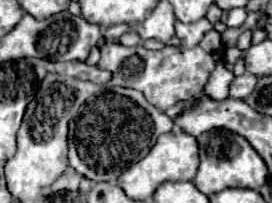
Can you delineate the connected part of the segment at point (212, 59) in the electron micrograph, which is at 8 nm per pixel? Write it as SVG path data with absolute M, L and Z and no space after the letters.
M211 30L195 48L185 48L185 50L177 46L165 46L165 50L145 50L143 46L127 48L119 42L109 42L101 48L99 66L113 72L109 86L141 90L153 106L157 106L159 110L167 110L181 100L191 100L203 94L209 74L223 58L223 52L225 46L221 42L221 34L217 30Z

